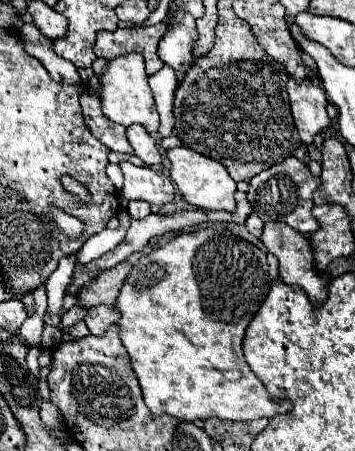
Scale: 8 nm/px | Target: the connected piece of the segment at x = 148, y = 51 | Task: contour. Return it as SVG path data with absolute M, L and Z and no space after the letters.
M165 22L150 27L132 27L132 29L116 29L116 31L100 31L98 41L94 45L94 53L106 61L128 53L142 53L146 59L146 73L154 75L162 69L162 61L156 55L158 43L164 37L168 25Z

